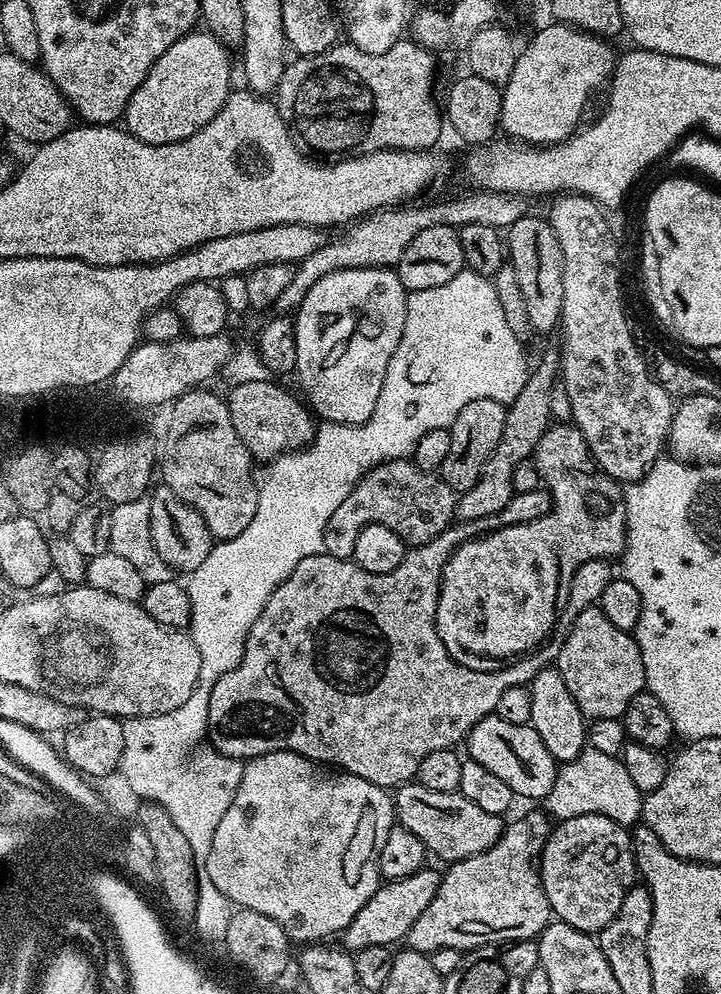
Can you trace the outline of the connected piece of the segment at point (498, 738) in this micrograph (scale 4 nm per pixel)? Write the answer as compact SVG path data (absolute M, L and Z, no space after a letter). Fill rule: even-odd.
M494 714L487 716L469 730L466 747L468 747L467 755L471 760L482 762L482 766L486 766L486 770L490 770L490 774L502 778L502 782L506 782L506 786L510 786L513 797L525 796L528 800L540 802L543 801L546 794L550 794L550 786L554 786L558 761L550 754L550 750L546 750L542 738L538 738L538 730L534 730L531 724L502 722L502 718L498 718Z

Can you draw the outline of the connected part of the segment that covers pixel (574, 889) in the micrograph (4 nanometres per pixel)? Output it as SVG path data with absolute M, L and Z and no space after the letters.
M578 814L578 818L559 821L540 852L540 881L555 919L589 934L599 934L618 914L622 898L638 880L636 859L632 853L632 838L625 825L602 814Z

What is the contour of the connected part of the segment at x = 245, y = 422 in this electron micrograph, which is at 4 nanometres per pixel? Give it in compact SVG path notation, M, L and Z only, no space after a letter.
M271 379L236 384L233 392L226 396L230 422L256 462L276 460L285 452L308 447L318 427L309 405L299 395L291 396L282 385Z

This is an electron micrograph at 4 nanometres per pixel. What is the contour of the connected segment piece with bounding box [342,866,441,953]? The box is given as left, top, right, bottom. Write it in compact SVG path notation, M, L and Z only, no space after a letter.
M431 866L419 868L410 878L401 880L389 880L381 883L376 892L354 914L354 918L348 923L348 927L342 933L343 947L353 953L361 952L366 946L396 946L396 943L403 941L407 937L410 926L418 922L422 910L430 906L430 901L434 899L434 894L438 894L441 873L435 872Z

